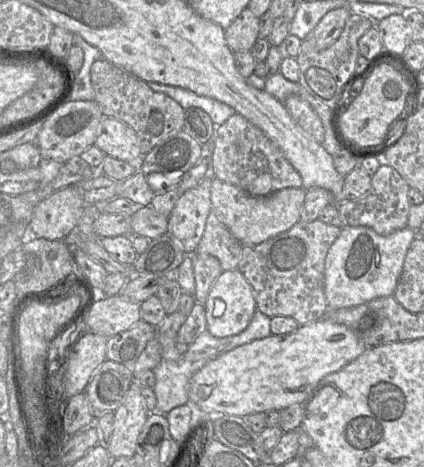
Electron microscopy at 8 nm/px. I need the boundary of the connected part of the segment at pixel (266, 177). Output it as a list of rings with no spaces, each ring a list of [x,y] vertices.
[[[238,113],[219,126],[211,155],[209,176],[235,185],[251,196],[264,197],[283,188],[302,187],[302,178],[283,152],[264,134]]]

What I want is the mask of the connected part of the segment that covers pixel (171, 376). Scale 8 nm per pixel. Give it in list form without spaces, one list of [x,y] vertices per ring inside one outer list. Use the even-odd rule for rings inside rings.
[[[256,309],[247,328],[239,334],[218,338],[211,335],[210,332],[205,329],[193,343],[188,345],[187,351],[184,354],[180,354],[175,347],[176,337],[186,318],[187,316],[177,310],[167,315],[163,322],[156,327],[162,357],[160,363],[153,369],[156,379],[153,390],[157,399],[156,410],[158,413],[168,413],[173,408],[184,405],[189,401],[189,381],[191,377],[207,363],[238,346],[271,335],[271,318]]]

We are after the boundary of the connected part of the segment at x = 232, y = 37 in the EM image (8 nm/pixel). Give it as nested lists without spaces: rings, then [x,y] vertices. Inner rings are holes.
[[[245,8],[225,30],[224,36],[230,50],[250,51],[258,38],[259,20],[249,8]]]

